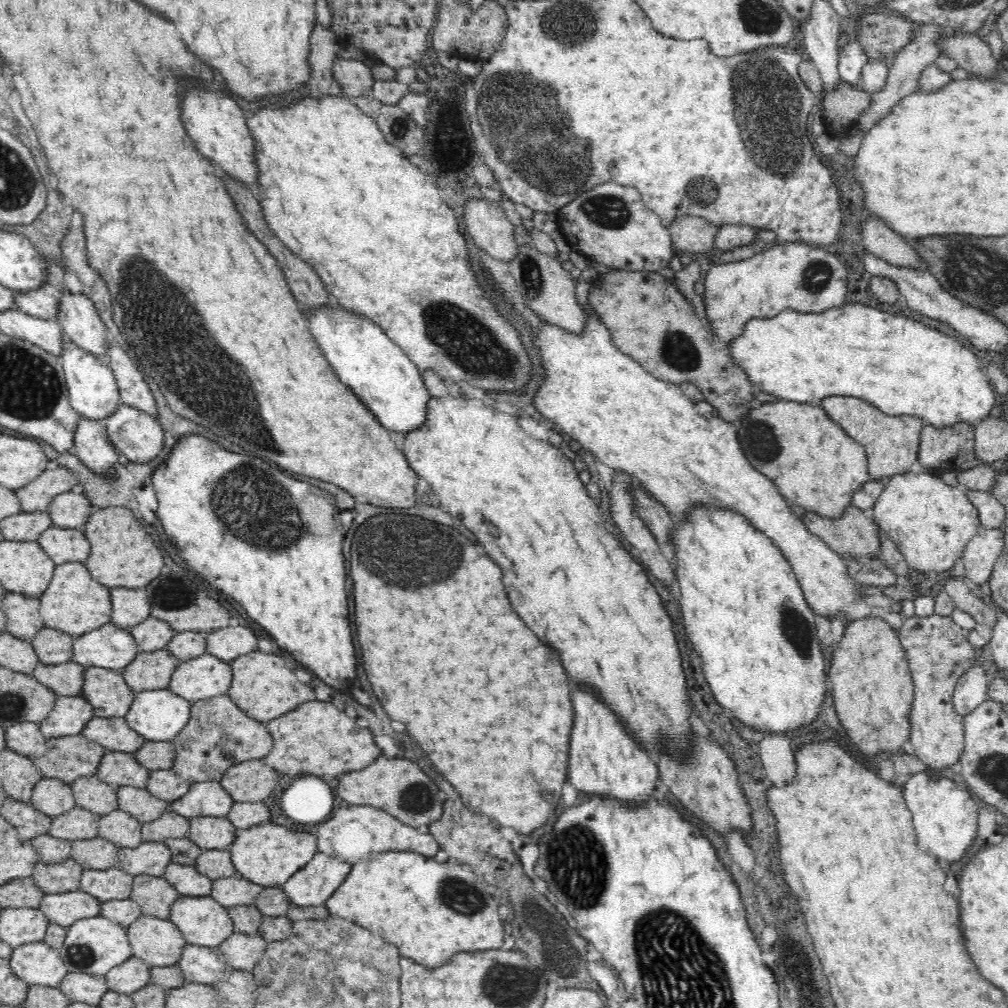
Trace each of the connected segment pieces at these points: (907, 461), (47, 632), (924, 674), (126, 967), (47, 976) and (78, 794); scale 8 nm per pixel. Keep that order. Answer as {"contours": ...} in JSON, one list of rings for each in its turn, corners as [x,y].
{"contours":[[[[828,397],[824,398],[819,404],[828,413],[830,420],[840,425],[848,433],[849,437],[852,437],[852,439],[863,446],[867,455],[867,471],[873,479],[888,478],[911,472],[912,465],[918,460],[920,432],[922,432],[922,427],[925,425],[920,417],[914,417],[908,414],[901,415],[900,417],[891,417],[884,414],[876,406],[856,397]]],[[[45,626],[31,643],[40,662],[54,665],[72,661],[73,638],[71,634]]],[[[936,613],[926,618],[918,615],[905,617],[899,630],[899,640],[906,651],[906,664],[913,680],[909,740],[916,758],[933,773],[948,767],[955,768],[964,748],[965,732],[963,717],[953,707],[954,688],[958,678],[976,662],[974,645],[968,641],[967,631],[951,616]]],[[[134,956],[110,970],[104,978],[108,990],[126,995],[134,994],[152,982],[150,968]]],[[[44,942],[24,943],[14,948],[8,962],[14,975],[29,985],[56,988],[69,974],[59,950]]],[[[96,775],[76,778],[70,788],[74,795],[76,807],[80,807],[97,815],[108,814],[118,809],[116,788],[102,782]]]]}

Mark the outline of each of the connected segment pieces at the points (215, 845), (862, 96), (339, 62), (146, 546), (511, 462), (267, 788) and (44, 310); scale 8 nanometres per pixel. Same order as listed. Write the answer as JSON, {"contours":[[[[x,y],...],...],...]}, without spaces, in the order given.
{"contours":[[[[198,817],[189,819],[188,838],[203,850],[229,849],[237,828],[228,817]]],[[[844,81],[836,86],[836,90],[824,91],[820,97],[824,108],[825,130],[843,141],[854,122],[864,114],[871,103],[870,93]]],[[[337,58],[332,65],[333,77],[343,96],[364,96],[371,92],[374,77],[371,68],[358,59]]],[[[114,506],[92,512],[83,532],[90,541],[90,556],[84,562],[86,569],[96,582],[109,589],[145,589],[154,578],[167,571],[160,548],[129,508]]],[[[446,395],[439,397],[430,397],[427,406],[427,416],[425,424],[420,429],[414,429],[413,432],[406,433],[403,439],[404,456],[410,466],[410,469],[416,473],[419,478],[426,480],[430,485],[434,494],[438,496],[439,504],[448,506],[448,513],[451,517],[460,518],[462,524],[472,530],[472,534],[480,540],[480,544],[486,548],[488,556],[494,558],[494,562],[498,562],[498,566],[502,568],[504,574],[504,586],[506,586],[506,594],[514,606],[514,610],[520,614],[520,618],[528,624],[528,628],[532,628],[536,632],[536,636],[544,638],[558,638],[556,646],[560,650],[566,652],[558,652],[564,668],[568,670],[570,678],[574,682],[590,682],[588,686],[596,688],[598,698],[602,700],[602,704],[618,717],[620,725],[626,724],[634,736],[644,744],[650,746],[654,744],[654,748],[660,748],[658,742],[662,738],[672,738],[674,744],[670,744],[672,750],[682,752],[684,748],[688,748],[688,734],[690,734],[690,700],[686,694],[686,676],[682,670],[682,656],[676,644],[676,636],[672,632],[672,620],[666,614],[666,608],[662,605],[662,598],[656,592],[652,582],[646,580],[648,576],[644,574],[644,570],[640,568],[640,564],[634,561],[633,551],[628,551],[620,546],[620,542],[616,540],[612,533],[608,532],[604,527],[605,521],[598,516],[598,504],[588,495],[584,484],[582,484],[578,471],[574,468],[573,462],[562,454],[562,451],[554,447],[551,442],[543,442],[533,438],[526,433],[522,426],[518,425],[518,414],[504,414],[500,410],[494,410],[492,406],[486,406],[482,400],[477,398],[462,397],[458,395]]],[[[252,759],[232,764],[219,782],[234,802],[256,803],[263,802],[276,790],[280,777],[263,759]]],[[[41,288],[13,293],[16,308],[22,312],[44,320],[57,320],[59,299],[44,292]]]]}

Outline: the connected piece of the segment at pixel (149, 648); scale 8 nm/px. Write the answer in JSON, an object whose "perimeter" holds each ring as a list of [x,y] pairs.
{"perimeter":[[[152,616],[128,631],[134,637],[138,650],[142,652],[154,652],[166,649],[172,637],[178,633],[166,621]]]}

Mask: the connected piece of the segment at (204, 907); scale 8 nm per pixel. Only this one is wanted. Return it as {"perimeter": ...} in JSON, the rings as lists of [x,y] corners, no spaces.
{"perimeter":[[[180,895],[170,906],[169,920],[180,929],[187,945],[218,947],[236,931],[227,909],[211,896]]]}

